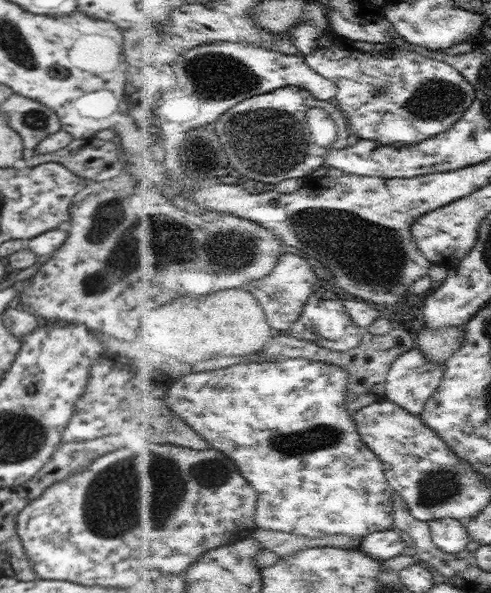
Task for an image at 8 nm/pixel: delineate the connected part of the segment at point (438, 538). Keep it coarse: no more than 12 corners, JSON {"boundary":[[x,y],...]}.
{"boundary":[[471,518],[429,521],[433,542],[448,553],[470,545]]}

